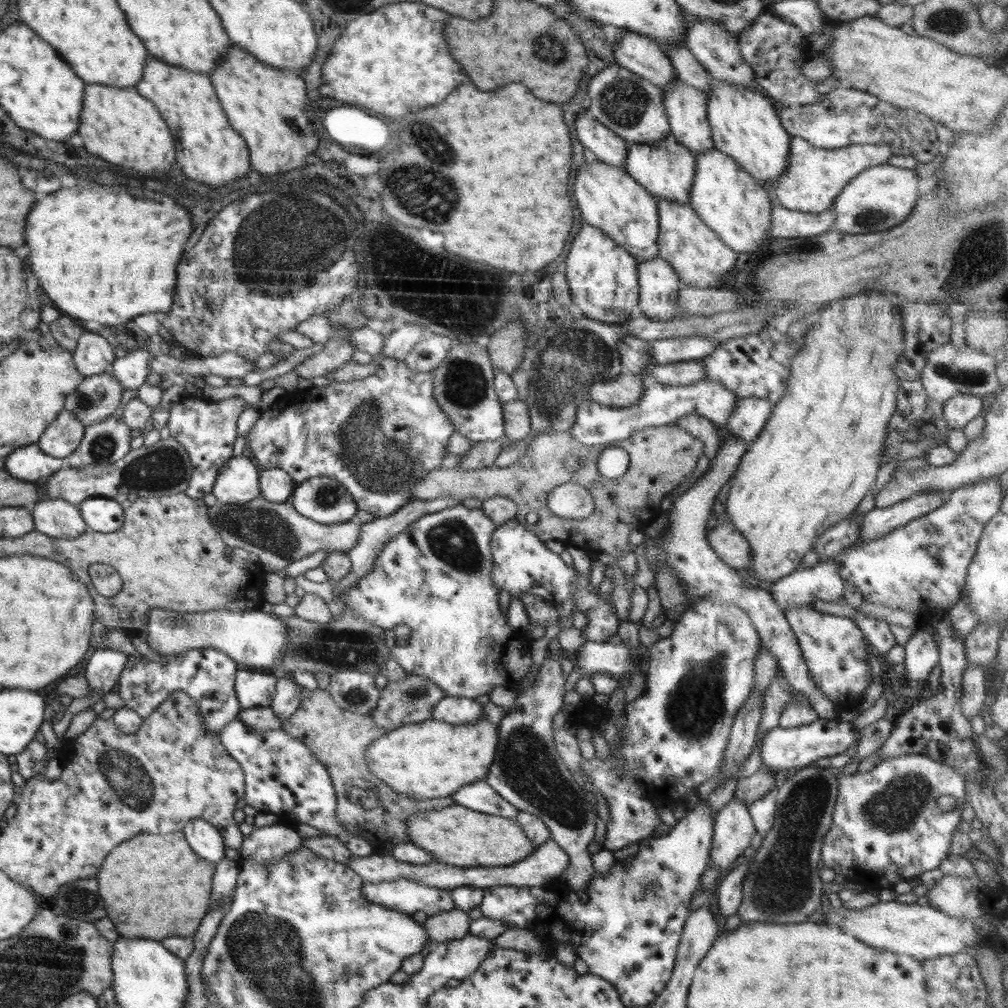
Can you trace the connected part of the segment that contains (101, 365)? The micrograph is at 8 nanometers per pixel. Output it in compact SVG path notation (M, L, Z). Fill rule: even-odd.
M87 331L78 340L77 348L73 351L73 362L84 377L109 372L116 360L113 347L101 335Z

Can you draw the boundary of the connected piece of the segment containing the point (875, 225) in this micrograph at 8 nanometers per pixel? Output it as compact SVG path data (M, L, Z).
M884 163L855 176L834 199L834 231L847 234L884 233L906 221L917 203L919 176L915 169Z

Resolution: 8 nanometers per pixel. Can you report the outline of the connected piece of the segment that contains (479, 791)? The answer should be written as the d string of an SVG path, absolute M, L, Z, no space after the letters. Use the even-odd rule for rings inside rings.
M485 780L471 782L461 786L451 794L453 802L465 806L478 813L502 816L514 820L518 810L510 802L504 800Z

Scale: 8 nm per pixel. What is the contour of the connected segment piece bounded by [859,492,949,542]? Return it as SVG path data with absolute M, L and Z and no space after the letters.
M922 493L904 499L883 509L872 509L863 516L859 540L872 542L875 538L884 538L895 528L933 511L949 499L947 493Z

